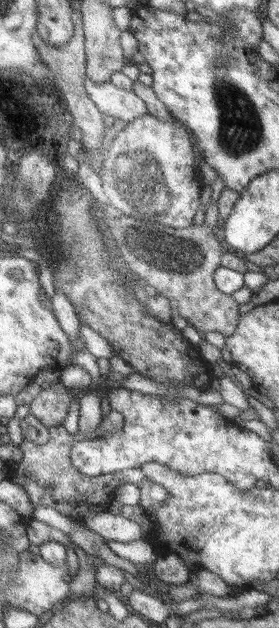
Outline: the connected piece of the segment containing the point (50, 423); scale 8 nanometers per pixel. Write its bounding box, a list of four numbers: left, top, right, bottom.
[30,381,72,427]

